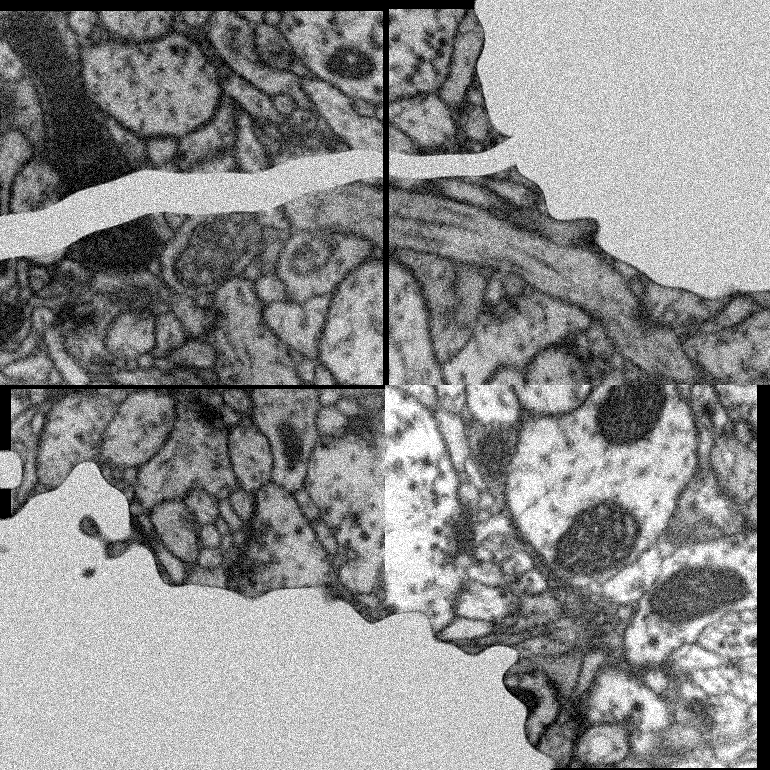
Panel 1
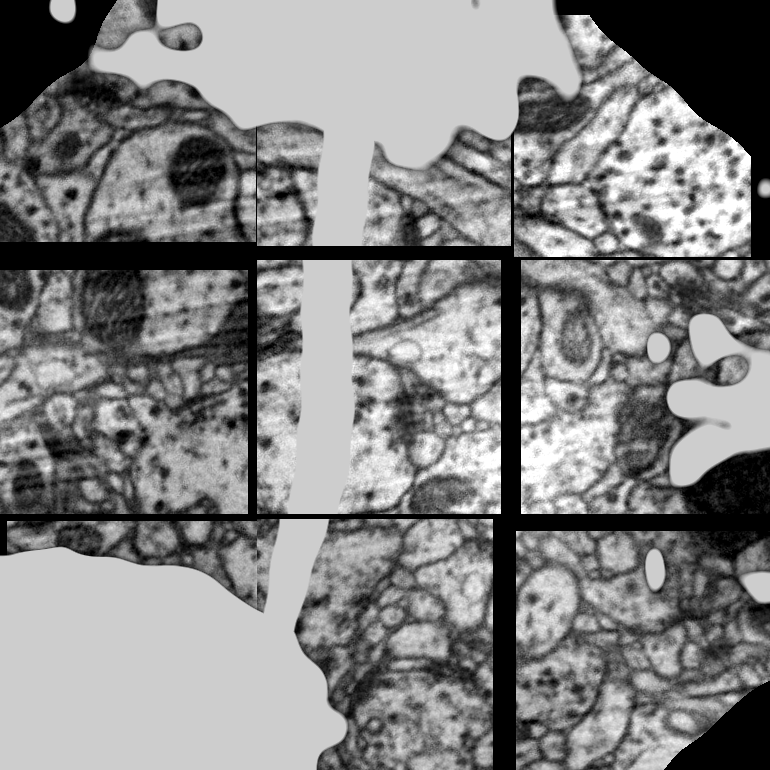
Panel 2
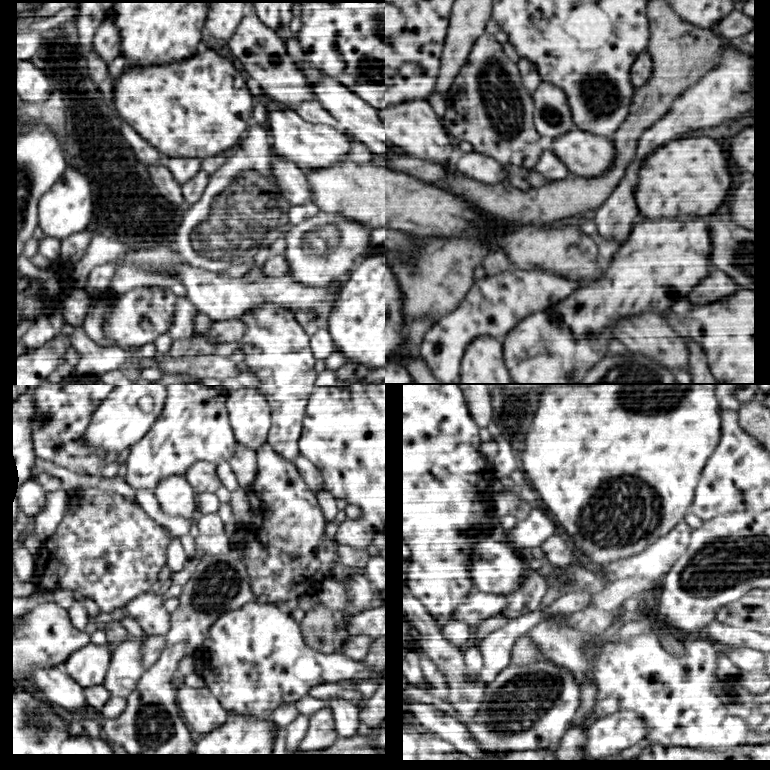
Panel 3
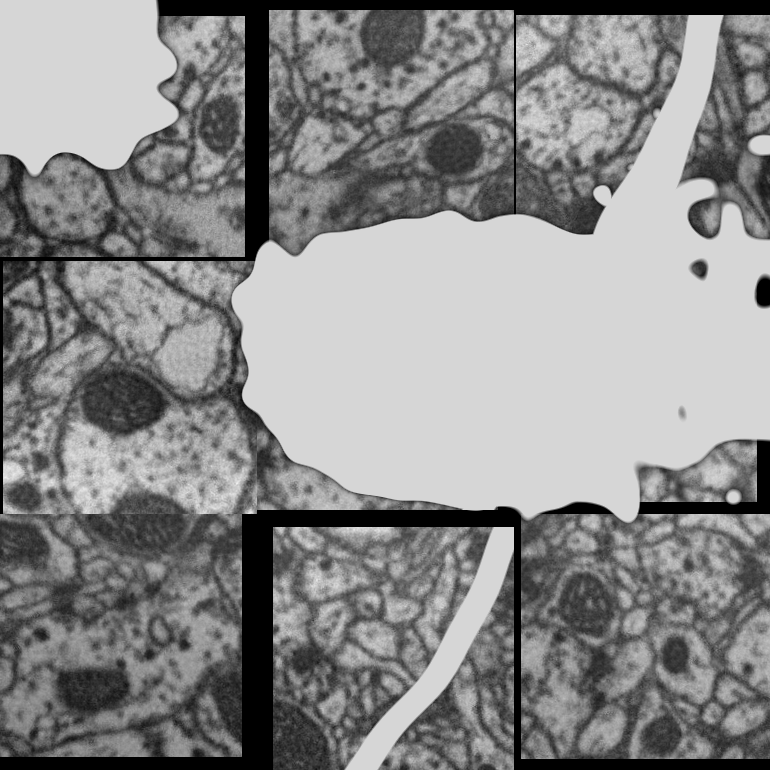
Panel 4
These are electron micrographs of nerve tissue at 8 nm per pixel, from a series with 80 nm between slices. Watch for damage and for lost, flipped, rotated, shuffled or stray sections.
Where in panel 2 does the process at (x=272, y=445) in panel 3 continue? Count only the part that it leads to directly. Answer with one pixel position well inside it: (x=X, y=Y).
(x=569, y=454)

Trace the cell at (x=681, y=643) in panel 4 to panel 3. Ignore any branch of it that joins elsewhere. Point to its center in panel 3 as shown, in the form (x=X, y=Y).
(x=127, y=667)

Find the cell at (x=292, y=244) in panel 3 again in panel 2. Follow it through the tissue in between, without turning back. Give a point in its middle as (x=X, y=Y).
(x=571, y=349)

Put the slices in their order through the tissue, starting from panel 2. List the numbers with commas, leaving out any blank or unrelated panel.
2, 1, 3, 4

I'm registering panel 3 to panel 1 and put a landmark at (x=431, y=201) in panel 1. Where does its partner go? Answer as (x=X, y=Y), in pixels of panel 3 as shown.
(x=410, y=182)

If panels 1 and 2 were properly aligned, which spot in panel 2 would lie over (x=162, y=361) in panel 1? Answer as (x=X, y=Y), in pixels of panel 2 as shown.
(x=580, y=548)

